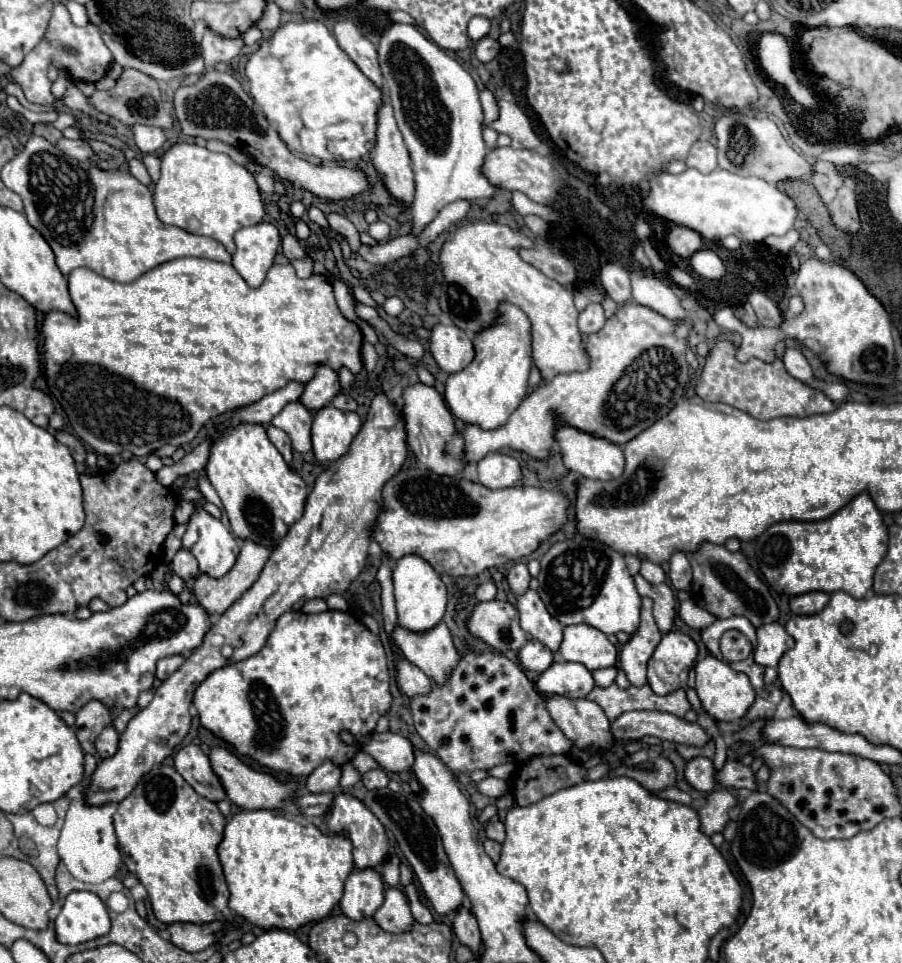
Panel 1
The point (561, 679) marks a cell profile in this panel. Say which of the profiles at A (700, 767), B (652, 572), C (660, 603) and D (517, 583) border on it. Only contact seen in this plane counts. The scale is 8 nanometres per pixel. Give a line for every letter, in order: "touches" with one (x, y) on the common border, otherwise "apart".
A: apart
B: apart
C: apart
D: apart

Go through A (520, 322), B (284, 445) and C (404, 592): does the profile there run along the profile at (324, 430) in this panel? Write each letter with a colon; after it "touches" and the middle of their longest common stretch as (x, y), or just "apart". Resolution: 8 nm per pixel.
A: apart
B: apart
C: apart

